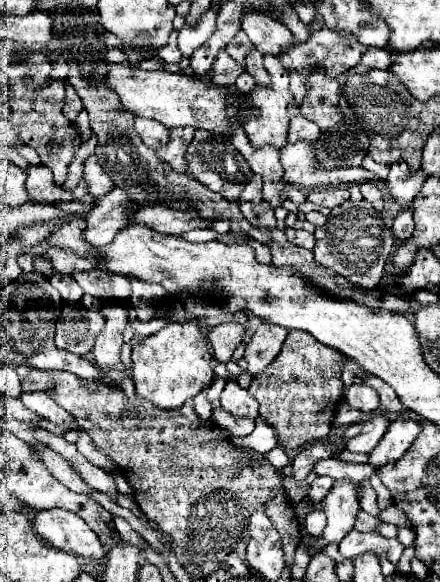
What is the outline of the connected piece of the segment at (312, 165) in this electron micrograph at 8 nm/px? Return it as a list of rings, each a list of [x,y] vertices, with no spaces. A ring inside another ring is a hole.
[[[296,142],[288,144],[280,152],[282,166],[286,170],[284,180],[288,184],[298,184],[306,188],[320,188],[320,186],[338,186],[338,184],[358,184],[366,180],[380,180],[376,174],[364,170],[362,166],[356,168],[332,168],[326,170],[316,158],[316,144],[314,142]]]

